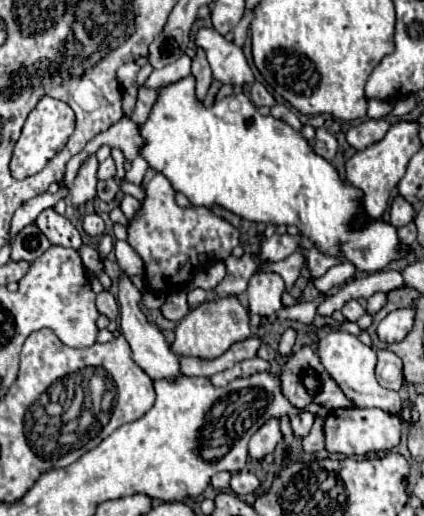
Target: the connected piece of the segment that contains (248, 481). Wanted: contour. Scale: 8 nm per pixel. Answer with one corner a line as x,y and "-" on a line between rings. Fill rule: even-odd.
240,471
236,475
232,475
232,483
230,483
232,491
236,495
250,495
260,487
260,479
256,475
252,475
250,471

